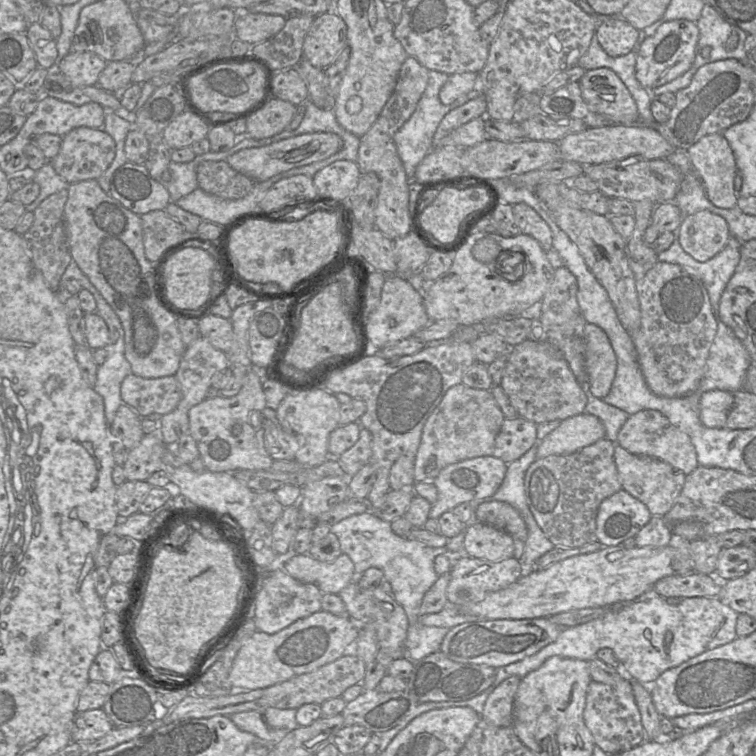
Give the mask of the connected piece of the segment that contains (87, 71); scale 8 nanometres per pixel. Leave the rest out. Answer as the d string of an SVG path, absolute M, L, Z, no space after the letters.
M70 51L58 60L57 69L74 85L90 86L97 84L106 63L107 61L95 53Z

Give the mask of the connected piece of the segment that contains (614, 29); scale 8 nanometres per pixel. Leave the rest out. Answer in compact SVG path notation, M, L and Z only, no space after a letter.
M612 17L599 22L596 27L596 37L609 56L624 56L634 51L640 32L622 17Z

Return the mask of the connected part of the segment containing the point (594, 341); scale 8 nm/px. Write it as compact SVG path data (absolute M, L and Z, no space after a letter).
M586 323L584 339L586 389L595 397L603 399L611 390L617 371L617 358L607 334L599 326Z

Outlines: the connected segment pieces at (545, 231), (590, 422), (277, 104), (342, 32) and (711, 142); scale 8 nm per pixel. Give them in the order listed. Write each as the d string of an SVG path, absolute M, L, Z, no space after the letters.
M525 203L514 204L512 205L512 209L520 233L536 239L542 248L554 258L554 252L552 250L552 233L549 225L531 206Z
M582 413L562 420L554 431L539 441L536 457L571 454L605 437L605 427L601 420Z
M271 97L246 118L246 134L251 138L263 139L287 130L296 107L288 101Z
M330 10L315 17L304 39L303 57L314 67L324 70L347 45L347 25Z
M722 133L703 136L687 149L687 154L699 174L707 198L716 207L735 208L738 200L734 189L737 165Z

